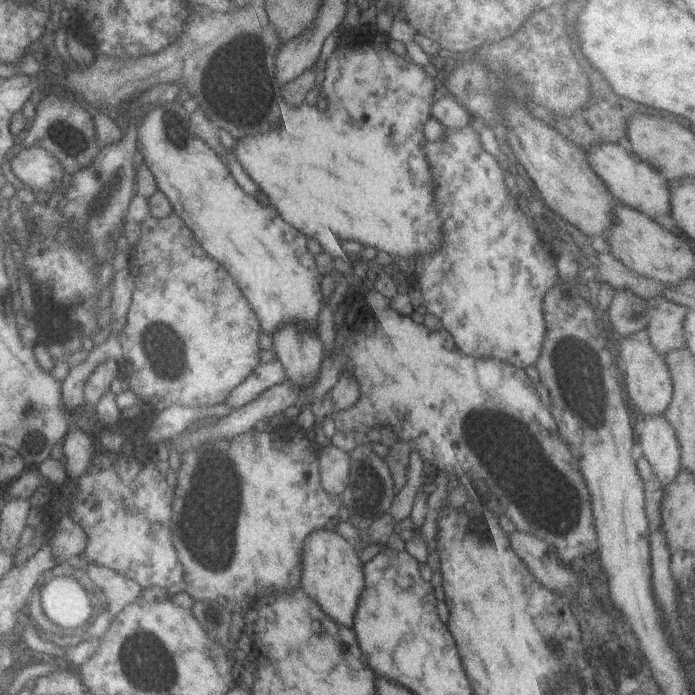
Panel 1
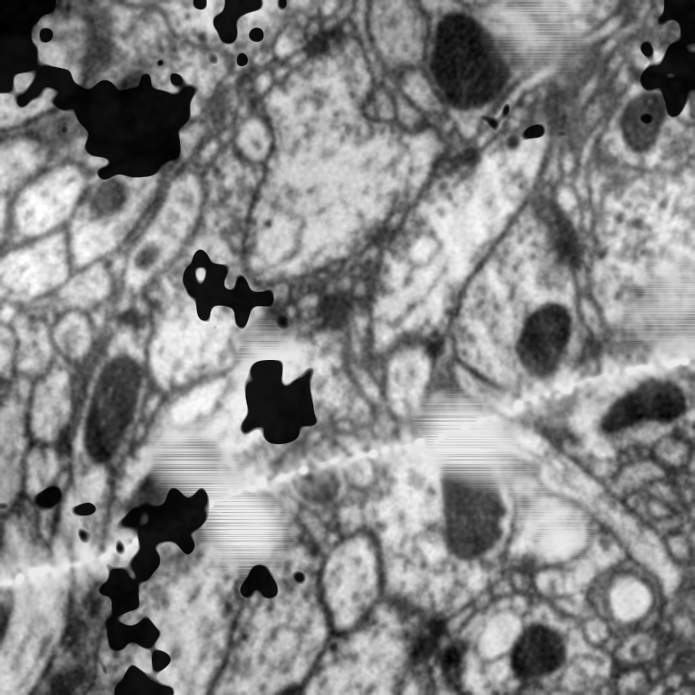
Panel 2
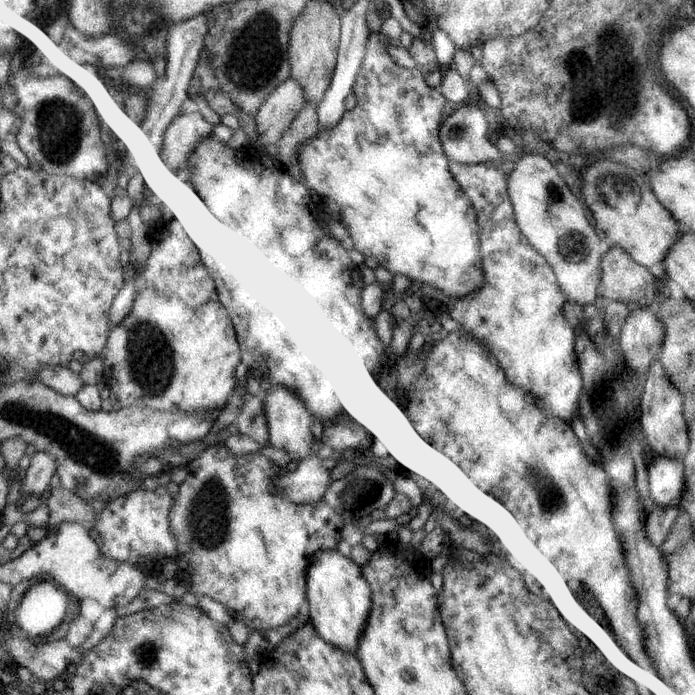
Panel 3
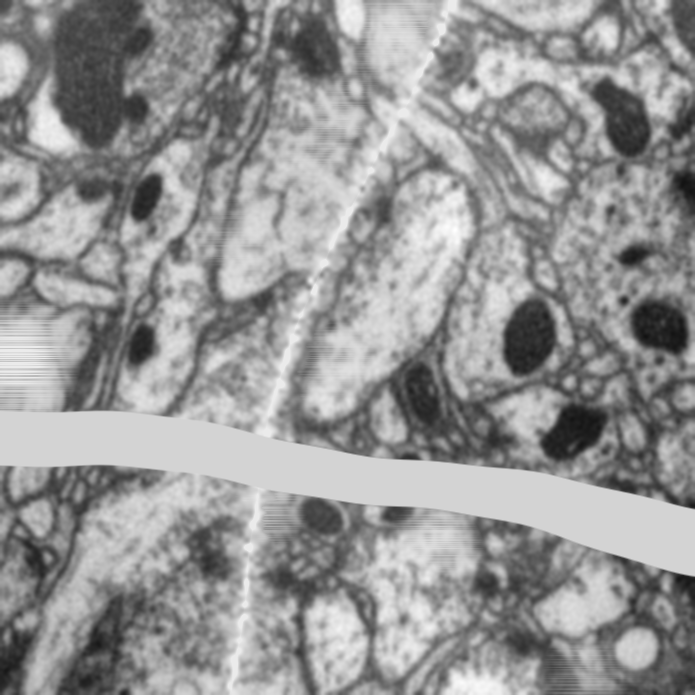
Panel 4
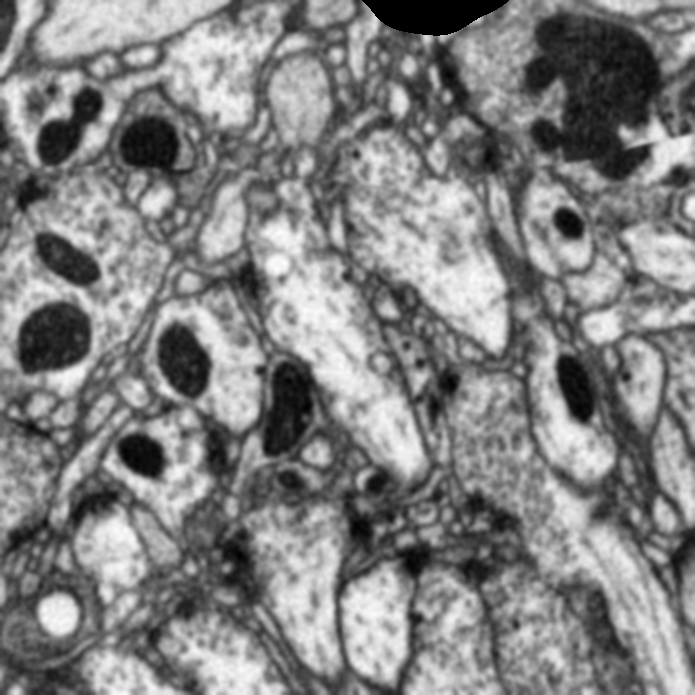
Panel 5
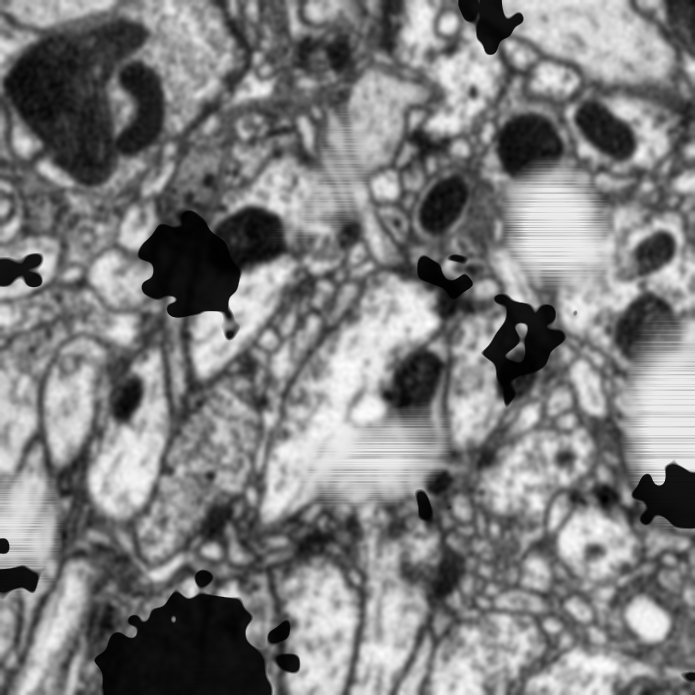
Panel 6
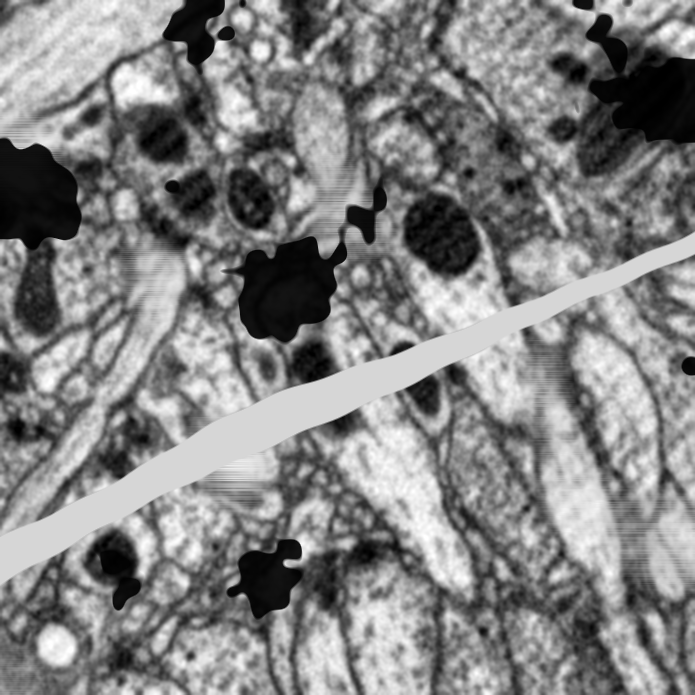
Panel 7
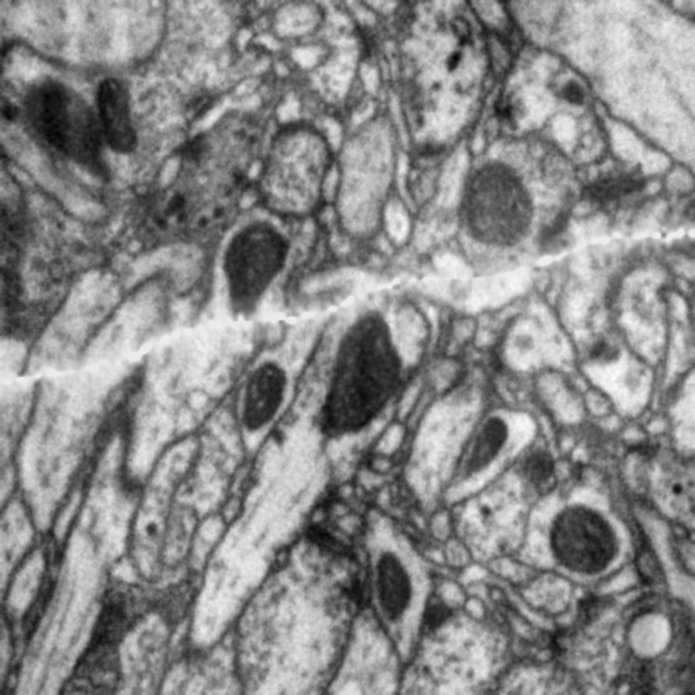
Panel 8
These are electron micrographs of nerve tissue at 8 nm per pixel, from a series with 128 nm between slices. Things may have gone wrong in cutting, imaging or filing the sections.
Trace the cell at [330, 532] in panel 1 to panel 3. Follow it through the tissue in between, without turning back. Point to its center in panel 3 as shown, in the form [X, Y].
[338, 596]

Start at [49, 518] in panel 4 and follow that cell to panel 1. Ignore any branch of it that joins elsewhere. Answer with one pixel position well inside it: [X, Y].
[660, 445]

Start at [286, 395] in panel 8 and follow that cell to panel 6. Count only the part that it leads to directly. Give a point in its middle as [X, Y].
[285, 363]

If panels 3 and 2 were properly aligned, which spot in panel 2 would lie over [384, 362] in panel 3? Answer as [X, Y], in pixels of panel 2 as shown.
[333, 371]

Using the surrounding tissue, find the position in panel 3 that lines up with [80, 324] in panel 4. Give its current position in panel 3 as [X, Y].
[631, 340]

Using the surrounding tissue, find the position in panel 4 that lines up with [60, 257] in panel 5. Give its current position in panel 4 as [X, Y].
[647, 247]

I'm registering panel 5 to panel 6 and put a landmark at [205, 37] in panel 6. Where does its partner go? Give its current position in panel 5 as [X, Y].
[476, 38]

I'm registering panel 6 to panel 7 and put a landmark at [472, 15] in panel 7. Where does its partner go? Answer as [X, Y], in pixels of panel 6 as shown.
[213, 35]

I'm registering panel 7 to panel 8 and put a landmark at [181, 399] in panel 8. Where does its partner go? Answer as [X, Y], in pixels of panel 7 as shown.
[511, 408]

